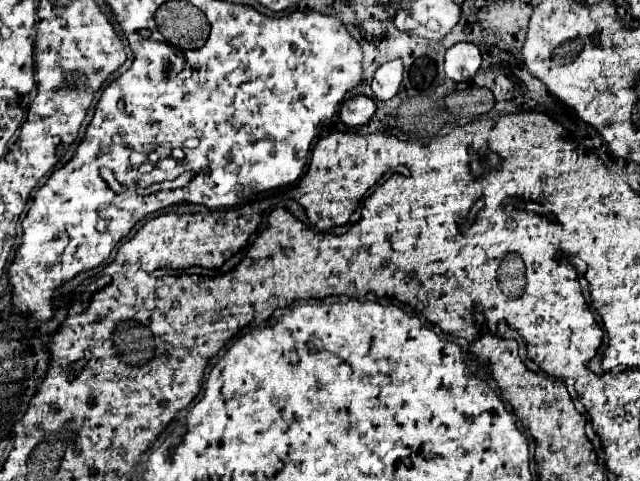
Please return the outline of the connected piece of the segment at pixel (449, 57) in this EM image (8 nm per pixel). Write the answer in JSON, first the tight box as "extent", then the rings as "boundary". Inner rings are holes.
{"extent":[445,43,481,81],"boundary":[[[455,43],[445,53],[445,75],[453,81],[469,81],[481,65],[481,51],[473,43]]]}

